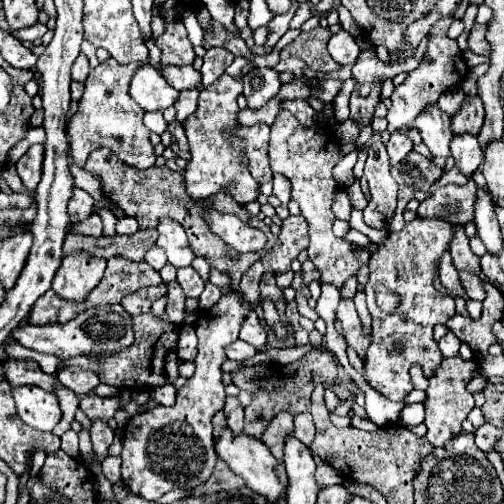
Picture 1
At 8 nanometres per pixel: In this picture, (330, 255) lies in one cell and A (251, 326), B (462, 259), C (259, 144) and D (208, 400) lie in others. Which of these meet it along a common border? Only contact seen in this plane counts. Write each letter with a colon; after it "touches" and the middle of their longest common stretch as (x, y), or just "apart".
A: apart
B: apart
C: touches (268, 151)
D: touches (308, 229)

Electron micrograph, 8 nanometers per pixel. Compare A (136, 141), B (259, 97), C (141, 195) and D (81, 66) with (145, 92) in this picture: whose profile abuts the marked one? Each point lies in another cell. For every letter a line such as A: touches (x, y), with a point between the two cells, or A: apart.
A: touches (129, 92)
B: apart
C: apart
D: apart

